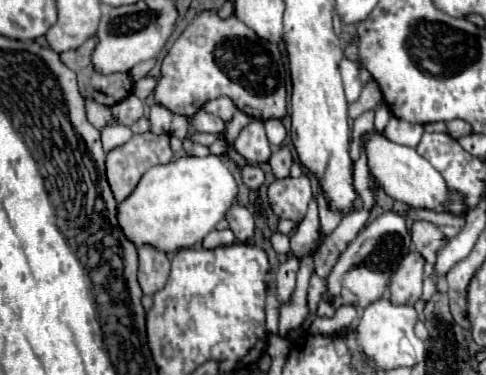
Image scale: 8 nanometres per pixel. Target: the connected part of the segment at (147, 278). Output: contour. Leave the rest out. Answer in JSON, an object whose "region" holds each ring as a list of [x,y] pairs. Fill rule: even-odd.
{"region":[[[140,246],[138,258],[140,258],[138,282],[144,290],[144,294],[152,296],[154,292],[158,292],[166,284],[166,278],[170,272],[170,262],[164,252],[154,250],[150,246]]]}

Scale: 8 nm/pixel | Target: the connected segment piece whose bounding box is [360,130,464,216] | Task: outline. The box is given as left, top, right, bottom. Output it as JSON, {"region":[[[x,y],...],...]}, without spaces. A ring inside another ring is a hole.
{"region":[[[378,130],[362,134],[360,146],[362,146],[362,150],[366,150],[368,170],[370,170],[372,180],[376,182],[378,188],[382,188],[394,200],[400,200],[408,206],[430,208],[430,210],[436,210],[436,212],[452,212],[452,214],[458,214],[458,216],[464,214],[462,196],[460,194],[450,196],[444,178],[428,164],[428,160],[418,156],[418,152],[414,148],[394,144],[392,140],[388,140]]]}

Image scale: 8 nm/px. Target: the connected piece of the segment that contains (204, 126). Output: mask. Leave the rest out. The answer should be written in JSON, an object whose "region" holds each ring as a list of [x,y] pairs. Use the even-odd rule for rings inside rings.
{"region":[[[198,110],[198,112],[192,116],[192,126],[190,126],[190,130],[220,134],[220,132],[224,130],[224,126],[226,126],[226,122],[220,120],[218,116],[212,116],[212,114],[206,114],[204,110]]]}

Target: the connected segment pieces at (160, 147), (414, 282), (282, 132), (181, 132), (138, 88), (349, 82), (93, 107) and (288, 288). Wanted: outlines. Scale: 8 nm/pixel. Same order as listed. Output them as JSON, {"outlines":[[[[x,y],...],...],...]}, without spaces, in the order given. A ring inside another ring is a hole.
{"outlines":[[[[144,132],[144,134],[136,134],[132,136],[130,142],[122,144],[120,148],[114,148],[106,154],[106,178],[108,184],[112,188],[112,194],[116,196],[116,202],[122,202],[138,184],[140,176],[156,164],[168,164],[174,160],[174,152],[170,148],[170,136],[168,134],[160,134],[156,136],[154,132]]],[[[410,252],[402,262],[400,268],[388,280],[388,294],[392,304],[414,306],[422,294],[422,266],[424,258],[418,252]]],[[[270,118],[270,120],[266,120],[264,122],[264,128],[266,128],[266,136],[268,136],[268,142],[270,142],[270,146],[282,146],[282,142],[284,142],[284,138],[286,138],[286,128],[284,128],[284,124],[280,122],[280,120],[276,120],[276,118]]],[[[174,116],[174,120],[172,120],[172,136],[176,136],[176,138],[186,138],[186,134],[188,134],[188,122],[186,122],[186,118],[184,116]]],[[[142,78],[142,80],[138,80],[134,84],[134,90],[132,92],[144,102],[148,98],[148,94],[154,90],[154,86],[156,86],[156,78]]],[[[342,58],[340,62],[340,74],[342,74],[342,82],[344,82],[344,92],[346,92],[346,100],[352,104],[358,100],[360,90],[362,90],[362,80],[360,80],[360,72],[358,72],[358,62],[352,62],[348,58]]],[[[86,100],[86,118],[98,130],[102,130],[106,124],[112,122],[110,108],[104,104],[98,104],[96,100]]],[[[290,256],[282,262],[276,270],[276,298],[280,304],[288,304],[292,300],[296,288],[296,272],[298,272],[298,258]]]]}

